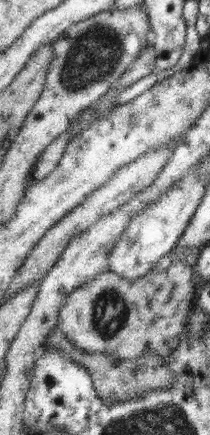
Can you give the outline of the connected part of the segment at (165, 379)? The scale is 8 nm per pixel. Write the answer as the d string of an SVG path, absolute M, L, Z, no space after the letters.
M57 325L46 336L44 348L61 349L64 350L70 359L77 361L81 366L84 366L95 385L97 397L101 401L105 401L107 405L119 403L119 401L129 401L135 399L139 395L145 395L147 391L155 391L155 389L167 389L173 383L172 372L168 365L165 363L158 354L146 354L133 360L119 360L113 358L108 353L95 353L88 352L77 348L62 332L58 329Z

